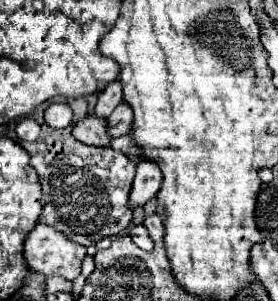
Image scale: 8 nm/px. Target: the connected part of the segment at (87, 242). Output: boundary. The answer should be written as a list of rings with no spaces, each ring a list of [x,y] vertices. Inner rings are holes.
[[[50,102],[38,106],[32,112],[42,126],[40,138],[36,142],[20,140],[20,146],[30,154],[30,166],[36,170],[42,184],[42,214],[40,224],[48,224],[60,230],[72,242],[82,246],[92,246],[104,236],[116,236],[126,226],[130,226],[132,210],[128,210],[128,194],[136,174],[136,164],[122,152],[112,148],[86,146],[72,136],[72,126],[64,130],[50,128],[44,122],[44,110]]]

